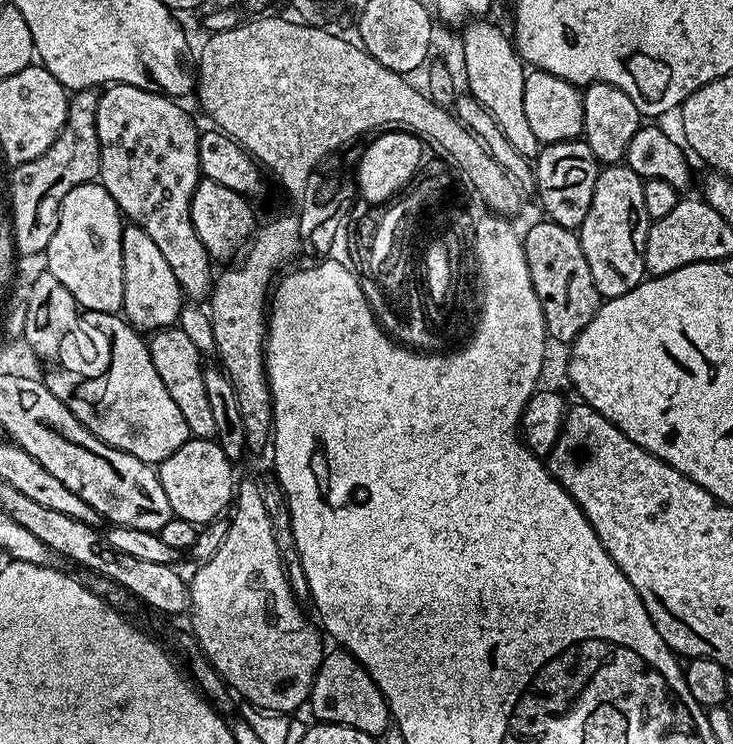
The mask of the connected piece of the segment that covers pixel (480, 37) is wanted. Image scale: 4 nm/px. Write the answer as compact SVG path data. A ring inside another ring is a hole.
M477 18L463 29L464 41L460 44L460 52L464 55L464 76L468 79L467 91L481 104L494 118L500 130L506 136L507 142L521 156L532 158L540 151L542 144L534 136L530 125L526 122L525 103L523 101L523 82L526 75L526 65L516 53L515 43L496 24L491 24L491 19Z

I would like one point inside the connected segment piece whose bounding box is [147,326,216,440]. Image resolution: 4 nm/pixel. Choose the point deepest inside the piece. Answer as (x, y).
(179, 363)

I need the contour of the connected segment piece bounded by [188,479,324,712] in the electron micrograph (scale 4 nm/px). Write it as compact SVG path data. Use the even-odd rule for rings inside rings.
M254 479L244 480L237 483L234 490L234 503L232 506L233 518L230 526L214 555L210 561L204 563L190 578L189 581L189 611L190 630L196 639L196 643L204 652L207 660L218 670L219 674L225 680L225 683L239 696L239 694L252 705L268 710L270 712L290 712L300 707L311 697L313 680L316 677L320 664L324 657L322 650L322 640L315 626L307 620L302 612L303 608L293 594L292 587L289 585L288 575L282 566L281 554L278 552L278 544L274 539L273 523L270 522L269 510L266 509L262 501L262 494L259 483Z

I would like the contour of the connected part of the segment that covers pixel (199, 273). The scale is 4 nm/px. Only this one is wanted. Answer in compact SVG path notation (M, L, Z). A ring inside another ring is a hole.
M112 84L99 93L100 101L96 111L96 129L100 143L100 175L99 183L114 198L121 213L131 223L138 225L150 239L158 245L158 251L170 262L170 270L174 270L174 278L178 278L178 286L185 297L207 297L214 283L214 261L208 255L206 246L198 242L198 234L194 234L194 226L190 222L190 198L202 179L199 168L199 135L198 129L192 125L190 117L184 113L183 103L163 92L151 92L129 84Z

